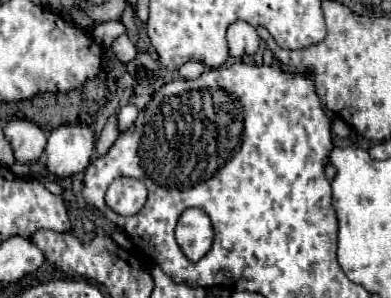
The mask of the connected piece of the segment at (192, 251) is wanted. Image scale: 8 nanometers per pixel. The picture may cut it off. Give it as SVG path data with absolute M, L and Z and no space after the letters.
M186 209L178 221L176 233L180 235L180 249L190 261L200 261L210 251L214 241L210 217L200 209Z

